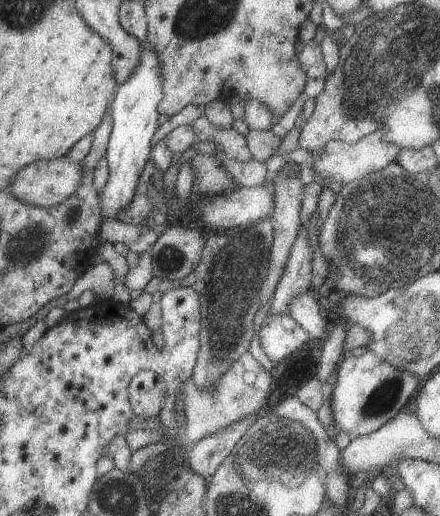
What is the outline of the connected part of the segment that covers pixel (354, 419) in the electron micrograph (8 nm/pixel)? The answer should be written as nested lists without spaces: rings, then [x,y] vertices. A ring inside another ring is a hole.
[[[369,351],[360,357],[345,354],[336,369],[337,376],[328,398],[331,428],[344,431],[350,438],[370,434],[395,417],[422,383],[408,371],[394,368]]]

